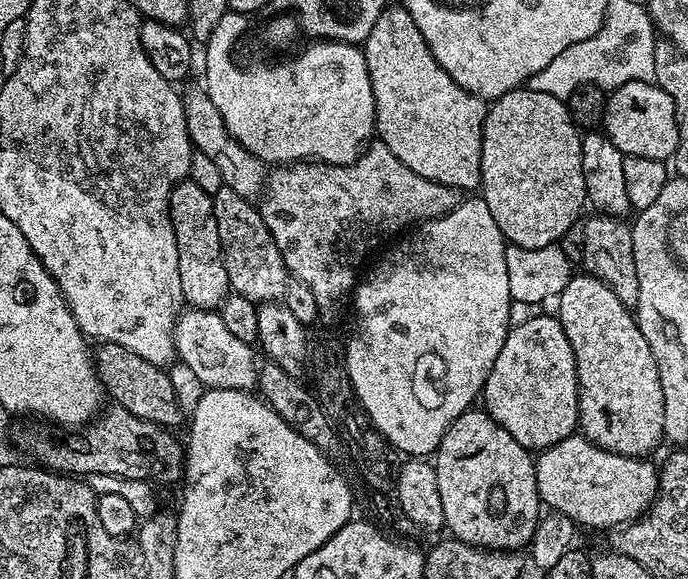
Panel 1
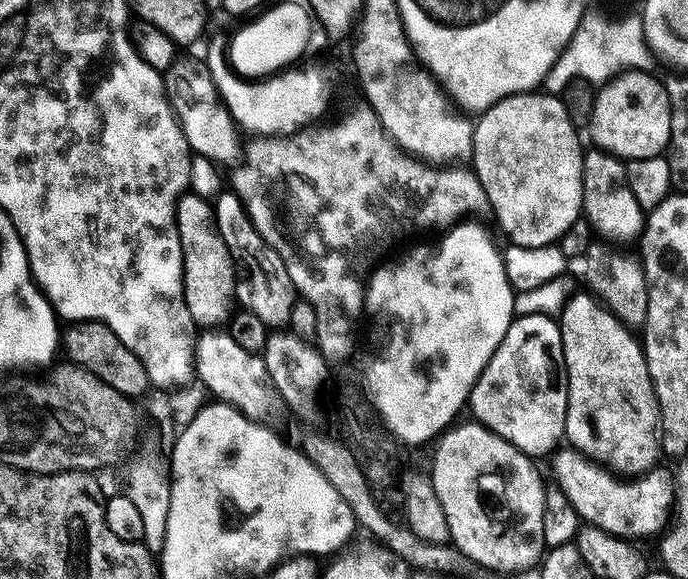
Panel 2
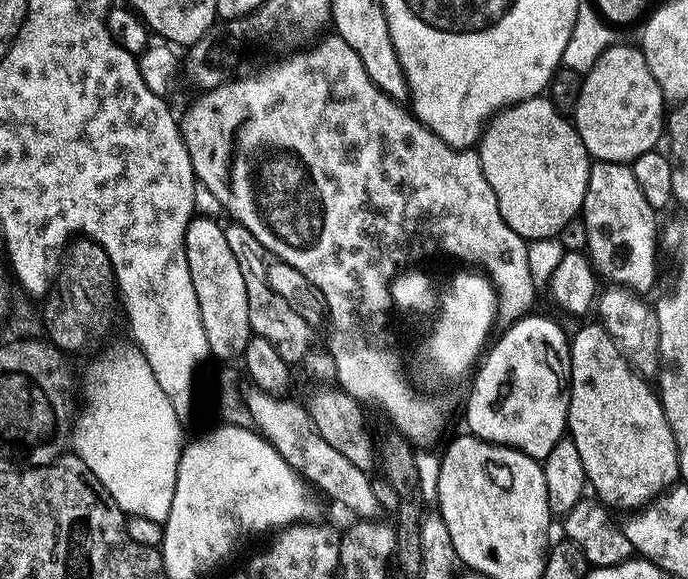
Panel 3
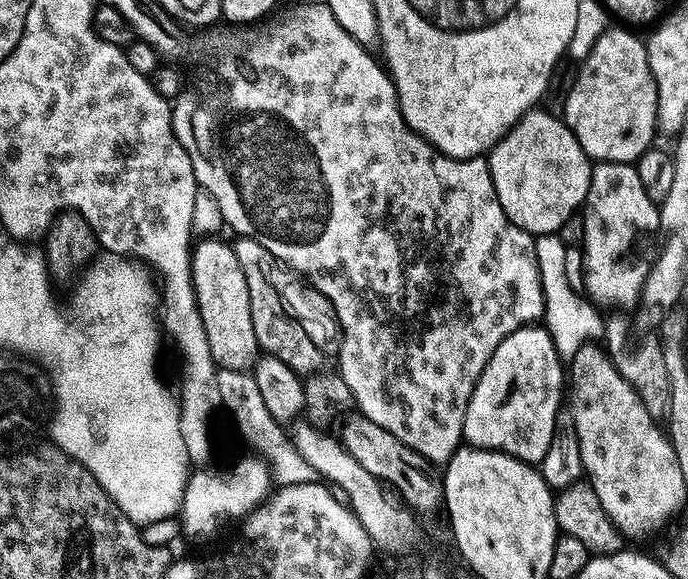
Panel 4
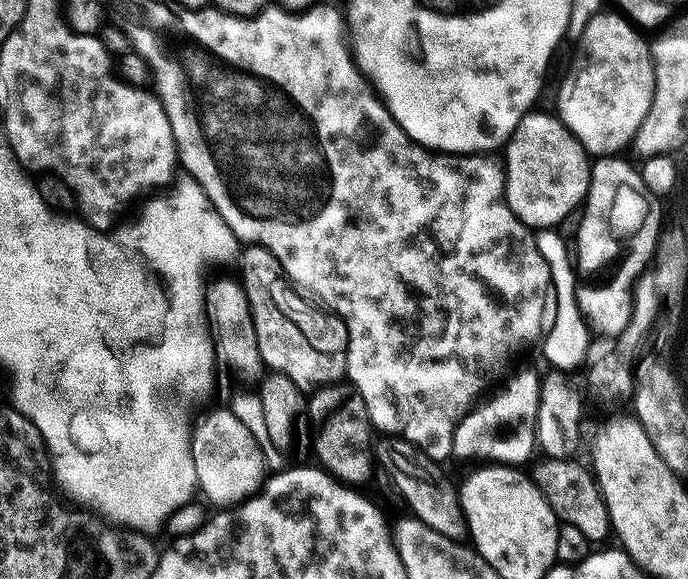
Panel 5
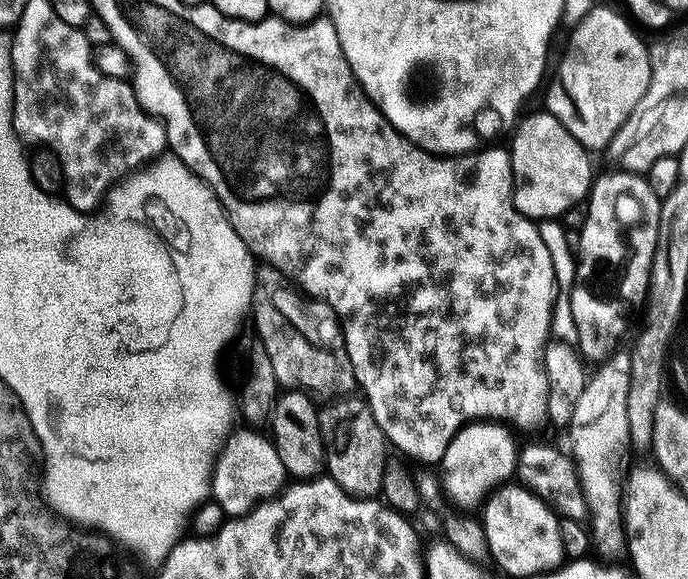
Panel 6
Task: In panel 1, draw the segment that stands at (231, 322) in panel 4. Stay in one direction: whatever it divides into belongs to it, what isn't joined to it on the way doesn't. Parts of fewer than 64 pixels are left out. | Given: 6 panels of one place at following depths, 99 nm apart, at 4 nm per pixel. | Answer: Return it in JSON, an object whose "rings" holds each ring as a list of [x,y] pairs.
{"rings":[[[190,178],[181,180],[168,199],[168,213],[174,226],[174,242],[178,242],[178,279],[182,282],[185,305],[207,312],[219,309],[222,301],[230,295],[230,289],[212,196]]]}

